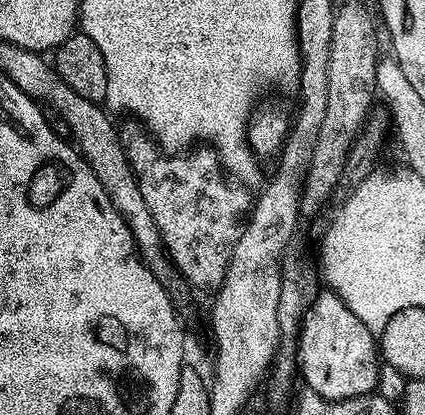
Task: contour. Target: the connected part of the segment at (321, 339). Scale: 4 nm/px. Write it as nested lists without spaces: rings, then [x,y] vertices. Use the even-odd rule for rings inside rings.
[[[319,290],[311,307],[304,313],[298,333],[297,366],[300,368],[301,378],[306,378],[305,386],[320,393],[320,397],[325,399],[347,399],[371,394],[378,386],[380,347],[376,342],[375,332],[373,335],[370,331],[373,331],[371,324],[360,321],[360,317],[352,313],[352,309],[348,309],[348,305],[344,305],[344,301],[334,291]]]

